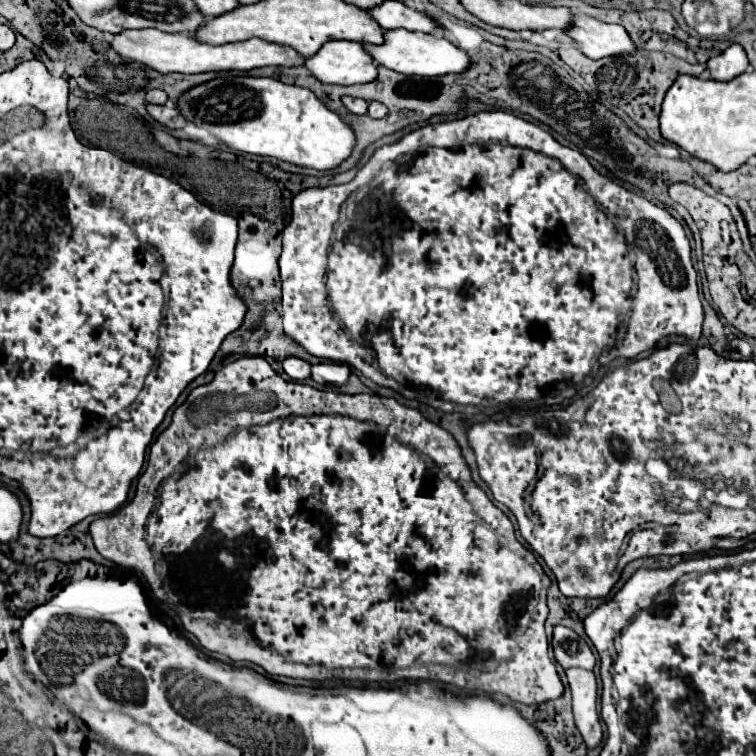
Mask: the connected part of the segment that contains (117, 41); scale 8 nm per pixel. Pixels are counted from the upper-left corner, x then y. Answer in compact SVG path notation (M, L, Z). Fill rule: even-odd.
M146 28L146 30L126 30L116 36L112 36L112 48L124 56L124 58L134 58L136 62L142 62L160 74L170 74L170 72L180 72L180 74L202 74L202 72L250 72L254 68L264 68L264 66L304 66L304 58L288 46L272 44L260 38L250 38L246 42L236 42L236 44L224 44L224 46L214 46L208 42L200 42L190 34L168 34L160 32L156 28Z

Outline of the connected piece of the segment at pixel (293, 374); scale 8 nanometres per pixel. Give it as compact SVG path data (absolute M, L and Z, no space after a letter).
M296 356L284 358L282 368L284 368L284 372L286 372L292 380L304 380L304 378L310 378L310 364L308 364L306 360L296 358Z

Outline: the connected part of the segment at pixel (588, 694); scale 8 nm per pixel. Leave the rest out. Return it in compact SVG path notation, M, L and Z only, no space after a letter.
M570 668L566 670L568 686L572 690L576 726L588 748L596 748L602 740L602 726L596 710L596 676L590 670Z

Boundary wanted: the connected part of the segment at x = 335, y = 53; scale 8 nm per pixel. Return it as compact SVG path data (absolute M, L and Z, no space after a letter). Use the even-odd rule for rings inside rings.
M332 40L330 44L324 44L316 56L306 60L306 68L324 84L366 84L378 78L378 64L372 62L372 56L360 42Z

